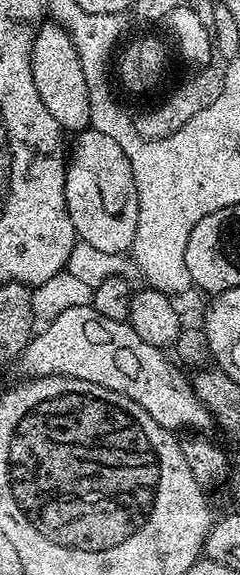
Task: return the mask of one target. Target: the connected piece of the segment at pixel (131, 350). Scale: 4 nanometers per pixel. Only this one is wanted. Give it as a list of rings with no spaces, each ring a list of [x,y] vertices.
[[[89,305],[67,308],[49,320],[44,328],[42,334],[41,331],[34,333],[29,347],[19,359],[19,366],[34,374],[34,379],[60,376],[102,386],[139,404],[139,408],[165,430],[189,430],[185,432],[205,436],[210,433],[209,429],[214,429],[213,413],[199,400],[192,381],[184,378],[180,374],[182,371],[161,355],[164,354],[162,347],[139,340],[128,322],[107,320],[107,316],[99,316],[99,312]]]

